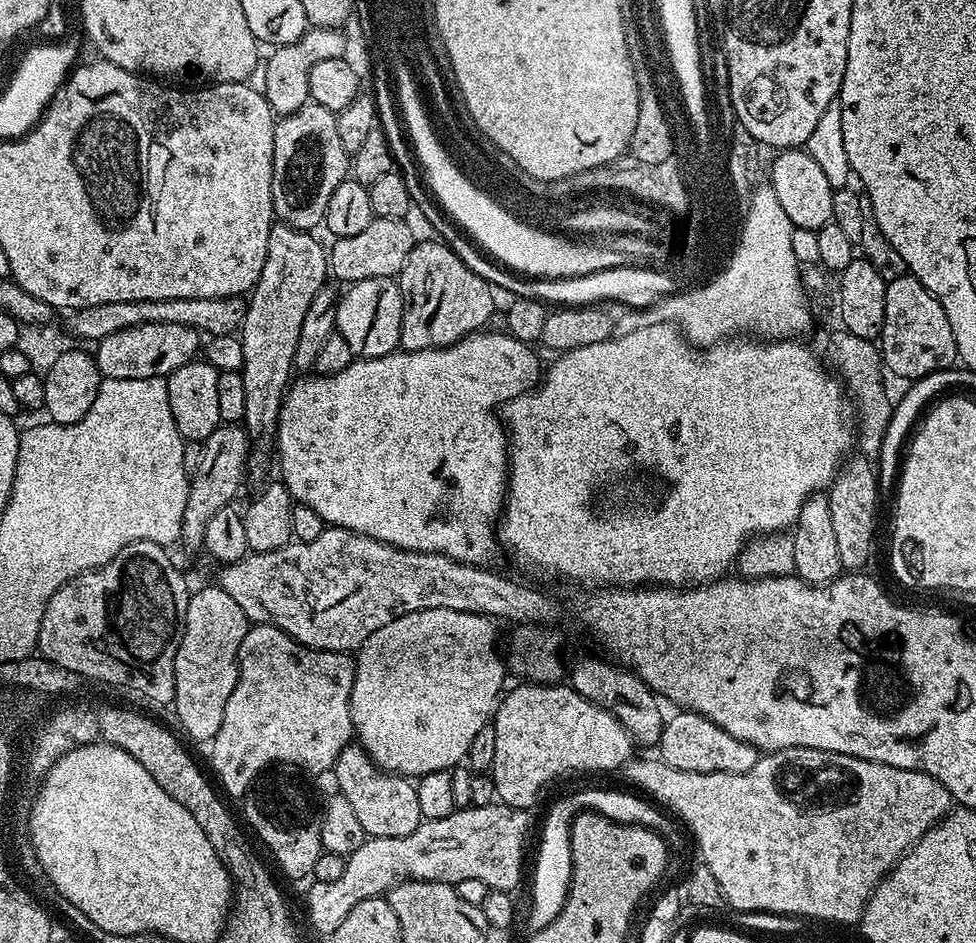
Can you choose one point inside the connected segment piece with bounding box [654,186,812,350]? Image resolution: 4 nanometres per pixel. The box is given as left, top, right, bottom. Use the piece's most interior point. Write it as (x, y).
(763, 293)

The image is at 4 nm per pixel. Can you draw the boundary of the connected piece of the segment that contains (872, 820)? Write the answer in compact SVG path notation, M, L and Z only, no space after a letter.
M795 748L761 755L760 761L746 770L746 774L694 774L674 770L674 766L659 758L633 758L624 763L622 775L630 783L637 784L632 786L651 797L657 805L669 804L688 823L700 847L699 859L710 866L710 874L718 878L727 907L736 912L773 912L776 916L805 916L808 920L825 920L828 924L855 925L884 877L908 849L948 815L954 801L946 786L925 772L813 748L808 748L808 756L856 768L856 776L860 776L860 800L856 800L852 808L840 808L840 812L828 812L828 816L800 816L800 808L788 808L788 800L780 800L776 788L772 788L772 772L776 772L780 760L795 761Z

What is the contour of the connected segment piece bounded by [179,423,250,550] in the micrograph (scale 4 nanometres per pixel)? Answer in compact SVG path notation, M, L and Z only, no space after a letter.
M221 423L220 427L214 429L207 438L202 441L200 449L200 461L198 466L191 469L188 481L188 501L186 510L182 514L182 530L180 531L179 543L185 544L188 548L203 549L206 538L206 526L210 523L210 518L218 514L218 510L229 507L233 503L232 499L240 492L240 487L246 484L248 475L248 433L244 431L240 424Z

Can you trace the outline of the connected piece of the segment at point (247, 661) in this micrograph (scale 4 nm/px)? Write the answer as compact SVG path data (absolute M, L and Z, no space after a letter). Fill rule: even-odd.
M271 622L252 624L246 638L242 638L240 673L234 694L230 694L230 702L226 702L226 714L222 714L218 734L210 742L212 768L218 784L220 779L219 787L236 798L243 797L265 769L288 766L284 764L293 764L304 772L331 773L338 762L338 754L342 754L354 736L350 694L355 681L356 662L349 653L307 648Z

